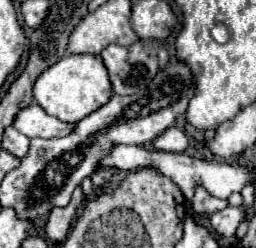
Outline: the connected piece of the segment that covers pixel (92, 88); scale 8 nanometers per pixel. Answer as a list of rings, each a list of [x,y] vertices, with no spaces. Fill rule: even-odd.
[[[80,54],[80,56],[64,56],[50,68],[46,68],[34,82],[32,90],[34,100],[44,108],[46,114],[62,120],[62,122],[76,122],[88,116],[88,112],[94,112],[100,108],[100,104],[106,104],[112,96],[112,84],[108,80],[108,70],[104,68],[104,62],[100,56],[92,54]]]

